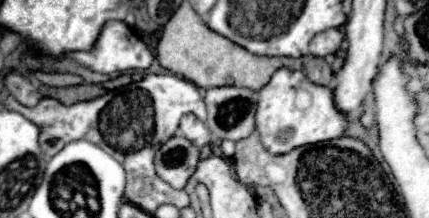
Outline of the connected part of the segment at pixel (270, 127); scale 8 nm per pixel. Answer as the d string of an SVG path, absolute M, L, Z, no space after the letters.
M278 69L268 85L260 89L258 109L256 109L256 131L262 145L274 153L288 153L302 145L314 145L322 141L332 141L344 135L350 123L348 113L340 113L334 103L334 91L324 85L316 85L306 79L302 71Z

